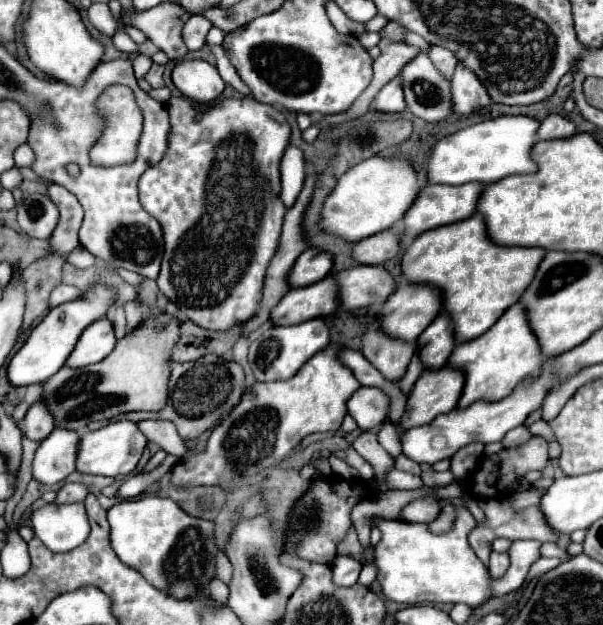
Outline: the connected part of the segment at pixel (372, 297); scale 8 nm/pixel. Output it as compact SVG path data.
M357 265L335 275L341 285L341 309L383 305L395 291L393 275L381 265Z

